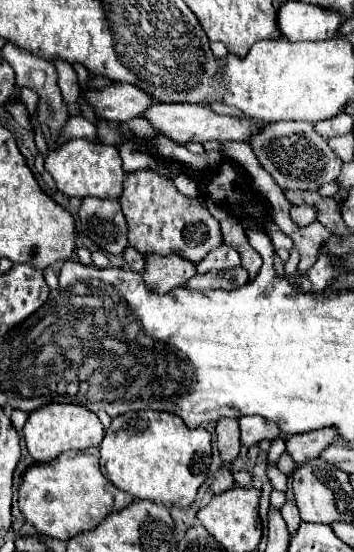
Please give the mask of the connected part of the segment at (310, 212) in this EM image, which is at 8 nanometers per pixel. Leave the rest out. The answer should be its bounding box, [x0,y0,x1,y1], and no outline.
[291,203,317,227]

